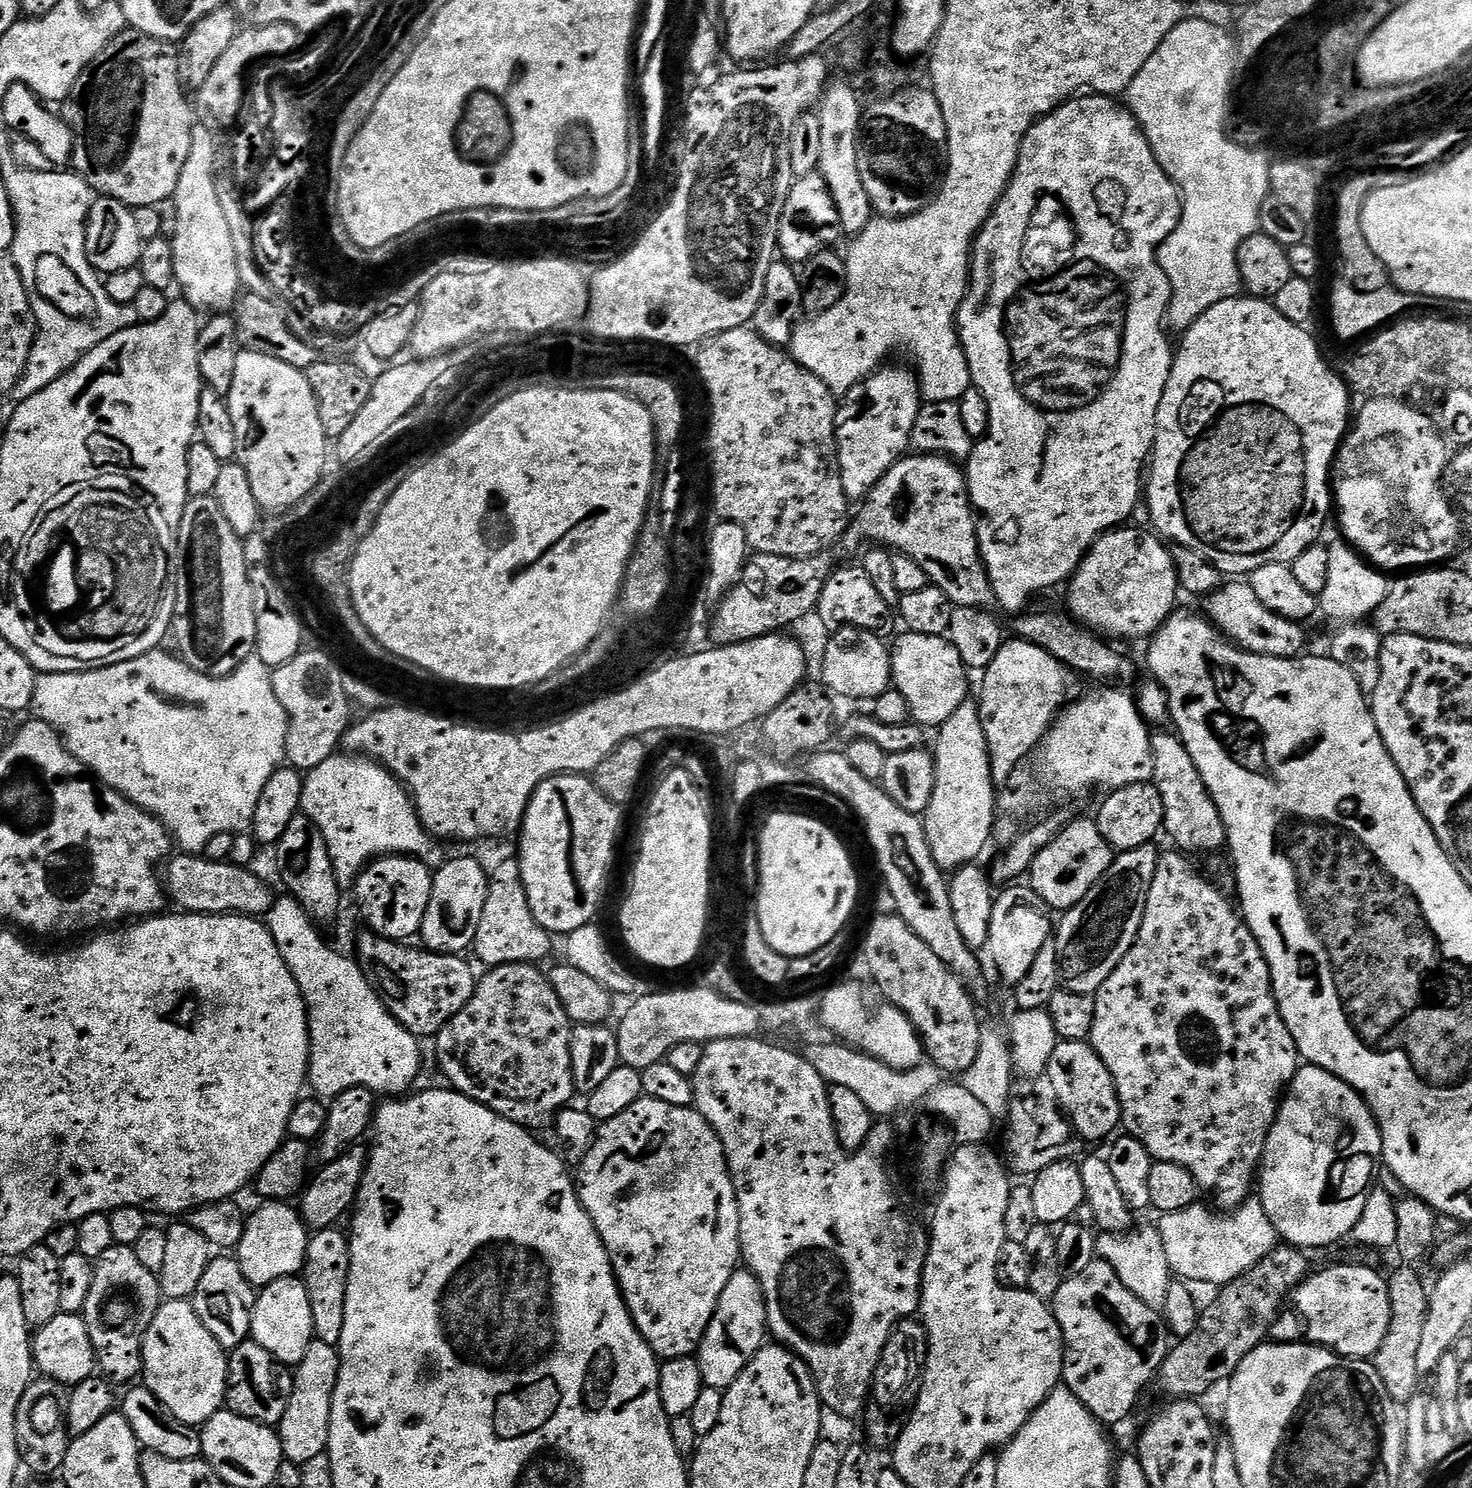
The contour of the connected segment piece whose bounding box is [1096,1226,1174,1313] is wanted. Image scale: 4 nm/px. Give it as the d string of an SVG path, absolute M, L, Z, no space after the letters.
M1136 1226L1132 1231L1123 1234L1105 1232L1097 1239L1096 1250L1099 1259L1114 1266L1114 1274L1122 1278L1122 1286L1126 1286L1130 1294L1146 1302L1146 1306L1150 1306L1154 1311L1163 1313L1167 1290L1170 1289L1174 1277L1166 1262L1166 1250L1162 1250L1159 1227L1140 1228Z

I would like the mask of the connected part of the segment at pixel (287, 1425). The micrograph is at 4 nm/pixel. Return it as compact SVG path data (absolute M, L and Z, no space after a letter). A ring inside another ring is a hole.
M313 1339L310 1350L306 1350L304 1361L295 1365L290 1406L286 1406L286 1414L282 1414L278 1425L285 1460L302 1465L310 1458L327 1453L330 1410L334 1406L334 1386L338 1382L339 1369L340 1354L337 1346L326 1346L326 1342L318 1339Z

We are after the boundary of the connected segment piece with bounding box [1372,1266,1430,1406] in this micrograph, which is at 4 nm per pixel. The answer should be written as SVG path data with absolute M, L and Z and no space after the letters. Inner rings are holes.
M1400 1266L1392 1276L1389 1275L1387 1281L1391 1304L1390 1329L1383 1338L1382 1346L1372 1358L1387 1393L1400 1406L1405 1405L1418 1390L1417 1354L1425 1325L1425 1315L1428 1312L1430 1294L1427 1285L1424 1286L1416 1271L1418 1270L1410 1266Z

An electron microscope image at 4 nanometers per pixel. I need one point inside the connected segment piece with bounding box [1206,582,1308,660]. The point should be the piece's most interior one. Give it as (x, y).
(1234, 609)

